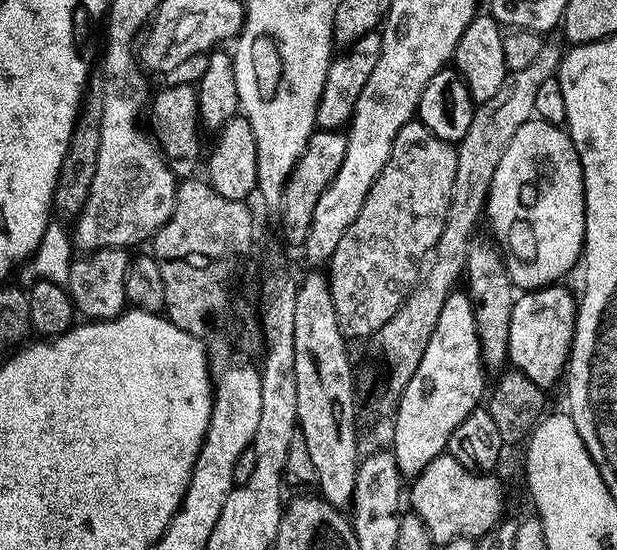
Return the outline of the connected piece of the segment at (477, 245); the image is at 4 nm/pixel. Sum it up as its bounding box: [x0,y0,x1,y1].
[464,233,520,373]

